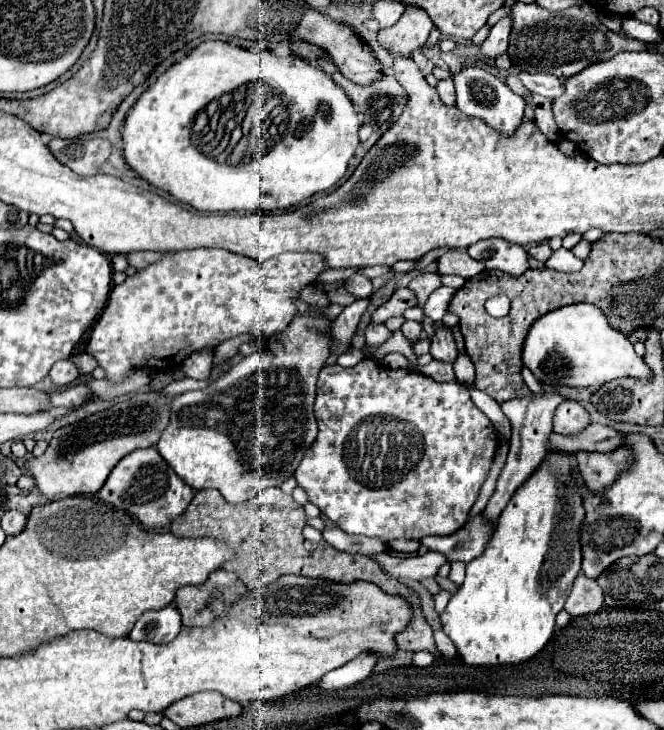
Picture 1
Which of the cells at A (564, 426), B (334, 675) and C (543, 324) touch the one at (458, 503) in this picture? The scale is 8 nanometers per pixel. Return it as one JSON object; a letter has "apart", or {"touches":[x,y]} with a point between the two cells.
{"A":"apart","B":"apart","C":"apart"}

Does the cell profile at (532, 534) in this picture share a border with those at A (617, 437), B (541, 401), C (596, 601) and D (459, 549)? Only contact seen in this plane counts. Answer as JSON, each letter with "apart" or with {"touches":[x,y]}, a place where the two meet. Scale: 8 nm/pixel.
{"A":{"touches":[561,451]},"B":{"touches":[519,487]},"C":{"touches":[571,589]},"D":{"touches":[485,546]}}

